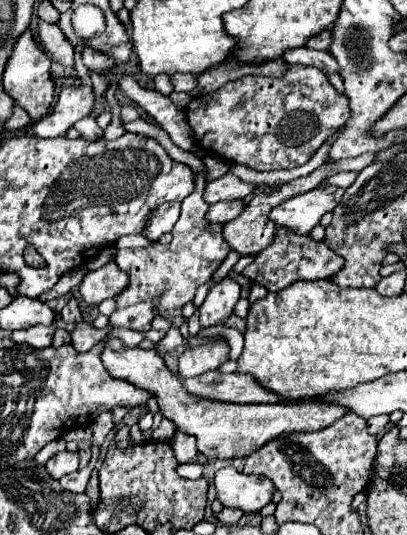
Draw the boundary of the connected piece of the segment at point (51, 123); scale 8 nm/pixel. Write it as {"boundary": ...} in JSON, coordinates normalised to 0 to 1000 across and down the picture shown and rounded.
{"boundary":[[[204,84],[184,88],[182,103],[182,125],[199,144],[199,159],[194,163],[165,163],[150,170],[140,200],[130,200],[130,207],[115,219],[106,219],[101,226],[86,230],[81,245],[91,256],[160,252],[160,245],[170,237],[179,237],[194,222],[229,211],[229,196],[233,196],[229,159],[219,148],[219,133],[199,112],[206,88]]]}

